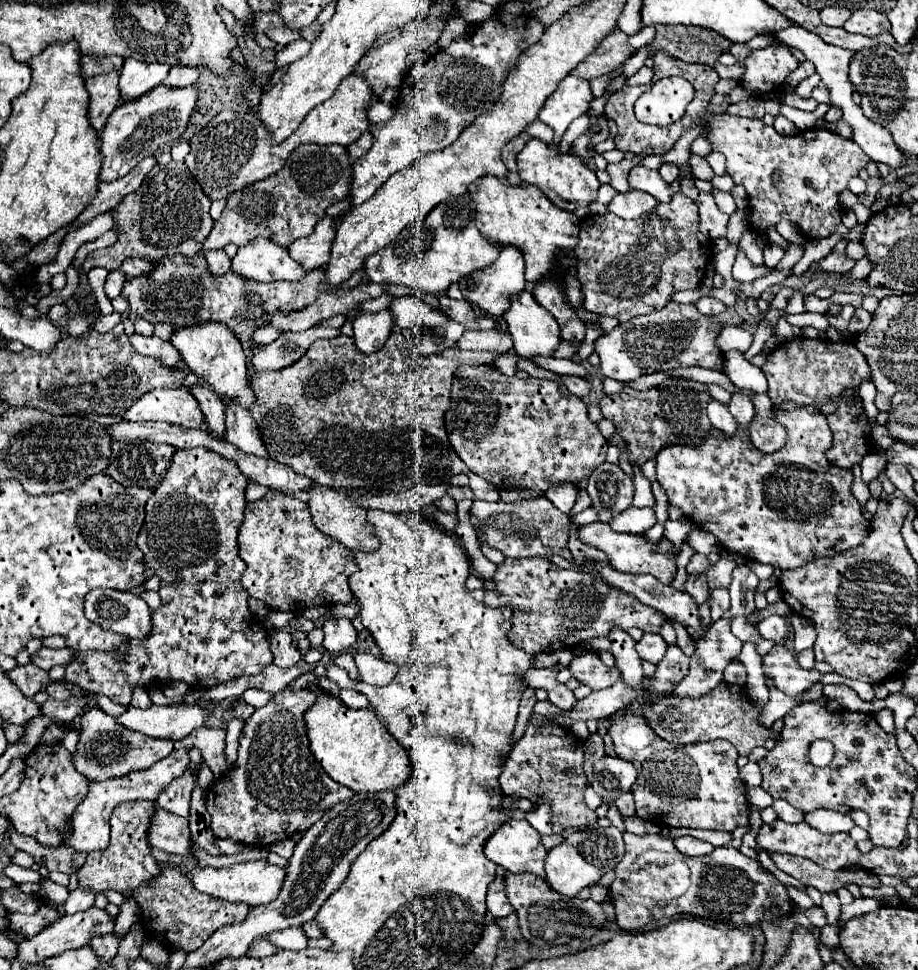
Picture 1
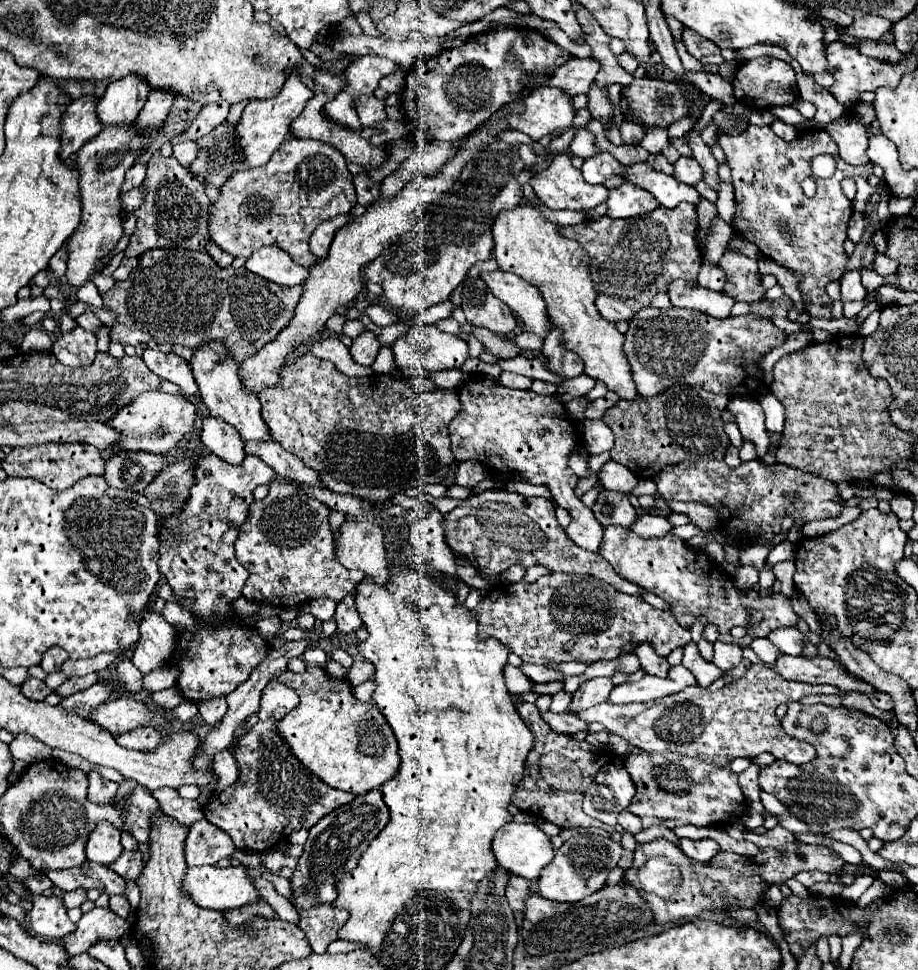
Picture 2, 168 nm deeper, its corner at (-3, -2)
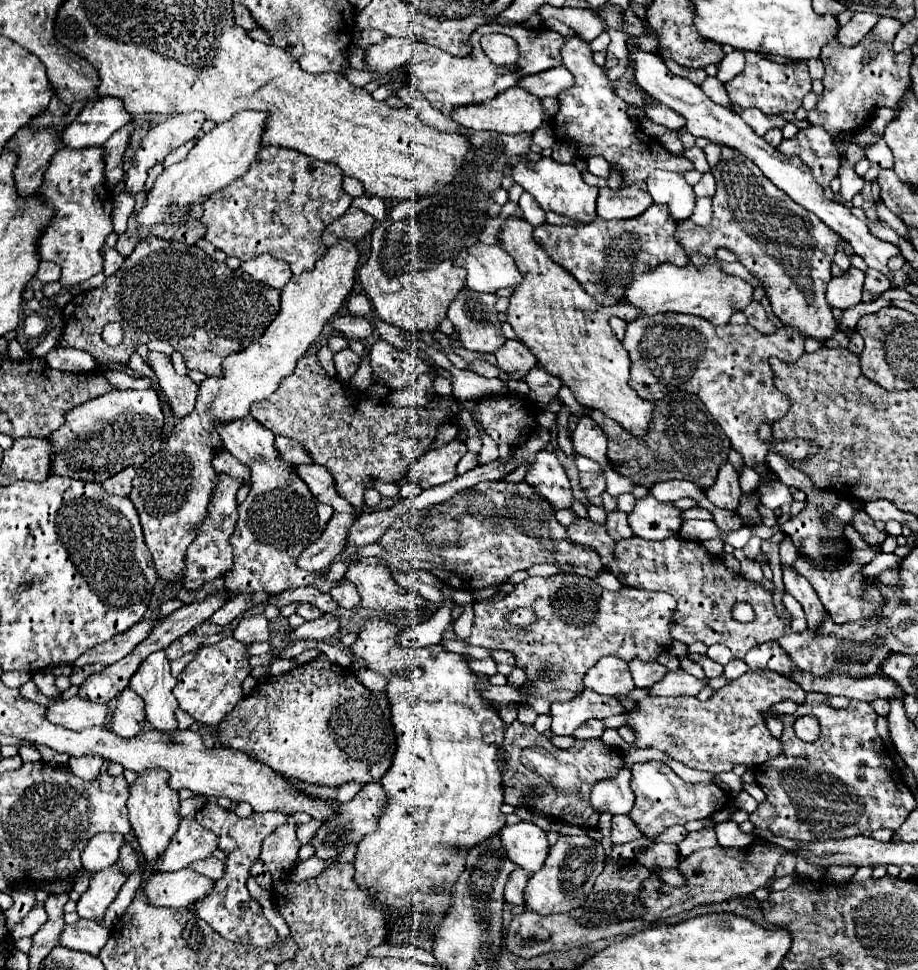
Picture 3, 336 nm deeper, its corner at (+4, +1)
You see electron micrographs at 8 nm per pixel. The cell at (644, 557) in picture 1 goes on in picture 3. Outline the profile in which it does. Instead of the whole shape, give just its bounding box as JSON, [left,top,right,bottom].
[609,536,785,658]

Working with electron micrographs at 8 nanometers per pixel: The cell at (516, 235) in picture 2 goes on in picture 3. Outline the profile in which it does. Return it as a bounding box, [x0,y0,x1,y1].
[499,218,655,438]

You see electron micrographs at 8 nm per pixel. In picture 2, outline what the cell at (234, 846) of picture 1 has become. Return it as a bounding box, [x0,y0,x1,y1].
[186,819,236,865]

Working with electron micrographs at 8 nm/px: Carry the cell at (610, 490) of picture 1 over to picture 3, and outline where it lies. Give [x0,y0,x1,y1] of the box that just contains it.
[605,512,633,542]

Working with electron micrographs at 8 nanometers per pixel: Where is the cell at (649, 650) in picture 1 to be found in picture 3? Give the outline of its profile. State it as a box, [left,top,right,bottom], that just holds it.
[629,658,669,688]

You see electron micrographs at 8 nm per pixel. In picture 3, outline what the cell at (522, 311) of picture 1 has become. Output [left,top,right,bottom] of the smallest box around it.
[455,244,523,292]

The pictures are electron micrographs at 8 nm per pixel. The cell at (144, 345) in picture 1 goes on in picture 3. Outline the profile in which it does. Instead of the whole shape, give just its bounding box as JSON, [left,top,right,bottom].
[149,352,199,418]

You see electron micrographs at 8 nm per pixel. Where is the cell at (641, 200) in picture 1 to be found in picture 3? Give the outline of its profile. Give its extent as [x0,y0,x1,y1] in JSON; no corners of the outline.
[597,186,653,220]

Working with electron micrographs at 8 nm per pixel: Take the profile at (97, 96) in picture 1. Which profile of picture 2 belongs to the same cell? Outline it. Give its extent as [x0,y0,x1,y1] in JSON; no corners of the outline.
[62,97,102,159]

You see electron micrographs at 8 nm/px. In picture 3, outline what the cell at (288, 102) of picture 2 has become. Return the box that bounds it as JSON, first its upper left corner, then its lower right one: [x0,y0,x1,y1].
[137,110,267,226]

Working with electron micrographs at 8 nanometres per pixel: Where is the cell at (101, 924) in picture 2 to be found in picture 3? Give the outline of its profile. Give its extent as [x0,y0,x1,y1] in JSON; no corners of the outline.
[77,864,127,922]

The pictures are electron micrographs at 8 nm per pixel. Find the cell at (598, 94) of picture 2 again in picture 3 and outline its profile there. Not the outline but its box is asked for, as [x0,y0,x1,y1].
[553,36,693,190]

